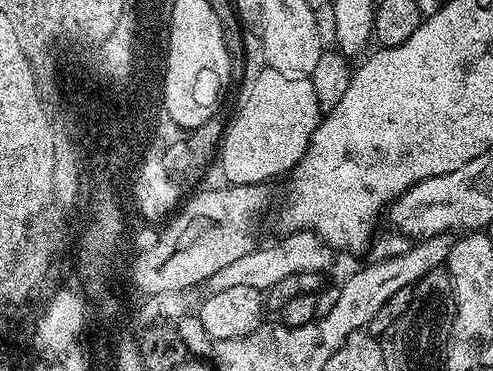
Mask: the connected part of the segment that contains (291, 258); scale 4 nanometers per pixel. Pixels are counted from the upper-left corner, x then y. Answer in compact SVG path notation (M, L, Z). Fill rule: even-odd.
M292 231L287 235L289 237L276 242L274 245L268 245L265 249L263 247L251 249L246 255L234 259L234 263L227 264L220 271L214 271L206 282L207 292L226 291L226 287L254 287L261 291L267 291L274 287L274 283L286 279L286 275L323 274L324 269L331 267L334 251L318 234L307 231Z

